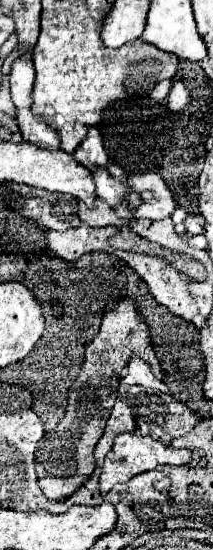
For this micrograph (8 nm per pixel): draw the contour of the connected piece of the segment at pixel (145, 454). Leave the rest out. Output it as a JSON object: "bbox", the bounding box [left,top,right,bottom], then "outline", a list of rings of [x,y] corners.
{"bbox":[100,432,192,494],"outline":[[[122,432],[114,438],[114,444],[110,448],[110,452],[104,458],[102,464],[102,472],[100,472],[100,492],[108,494],[112,490],[114,484],[120,482],[128,482],[130,478],[134,478],[140,472],[148,472],[154,470],[158,464],[186,464],[192,458],[190,450],[174,450],[170,446],[164,446],[156,440],[152,440],[150,436],[138,436],[138,434],[130,434],[130,432]]]}

